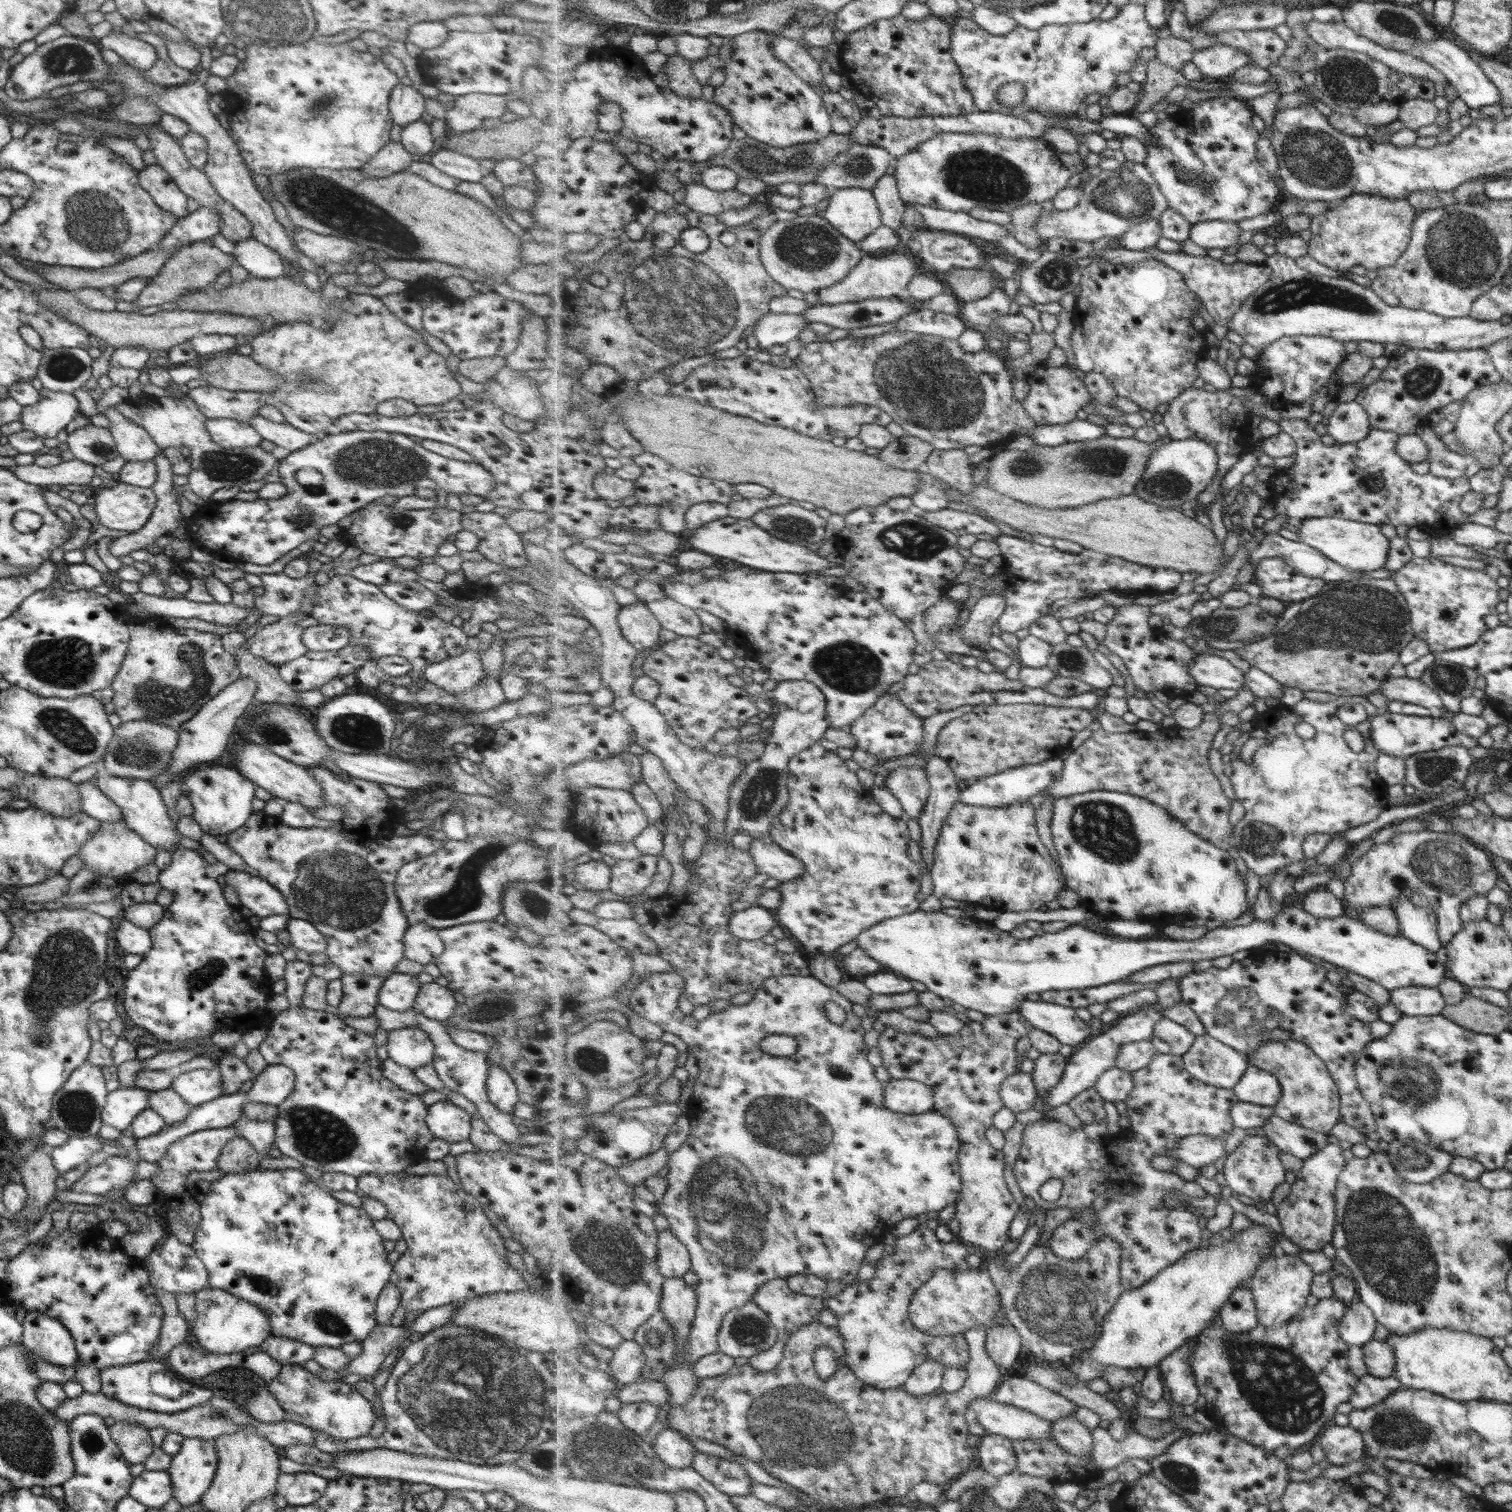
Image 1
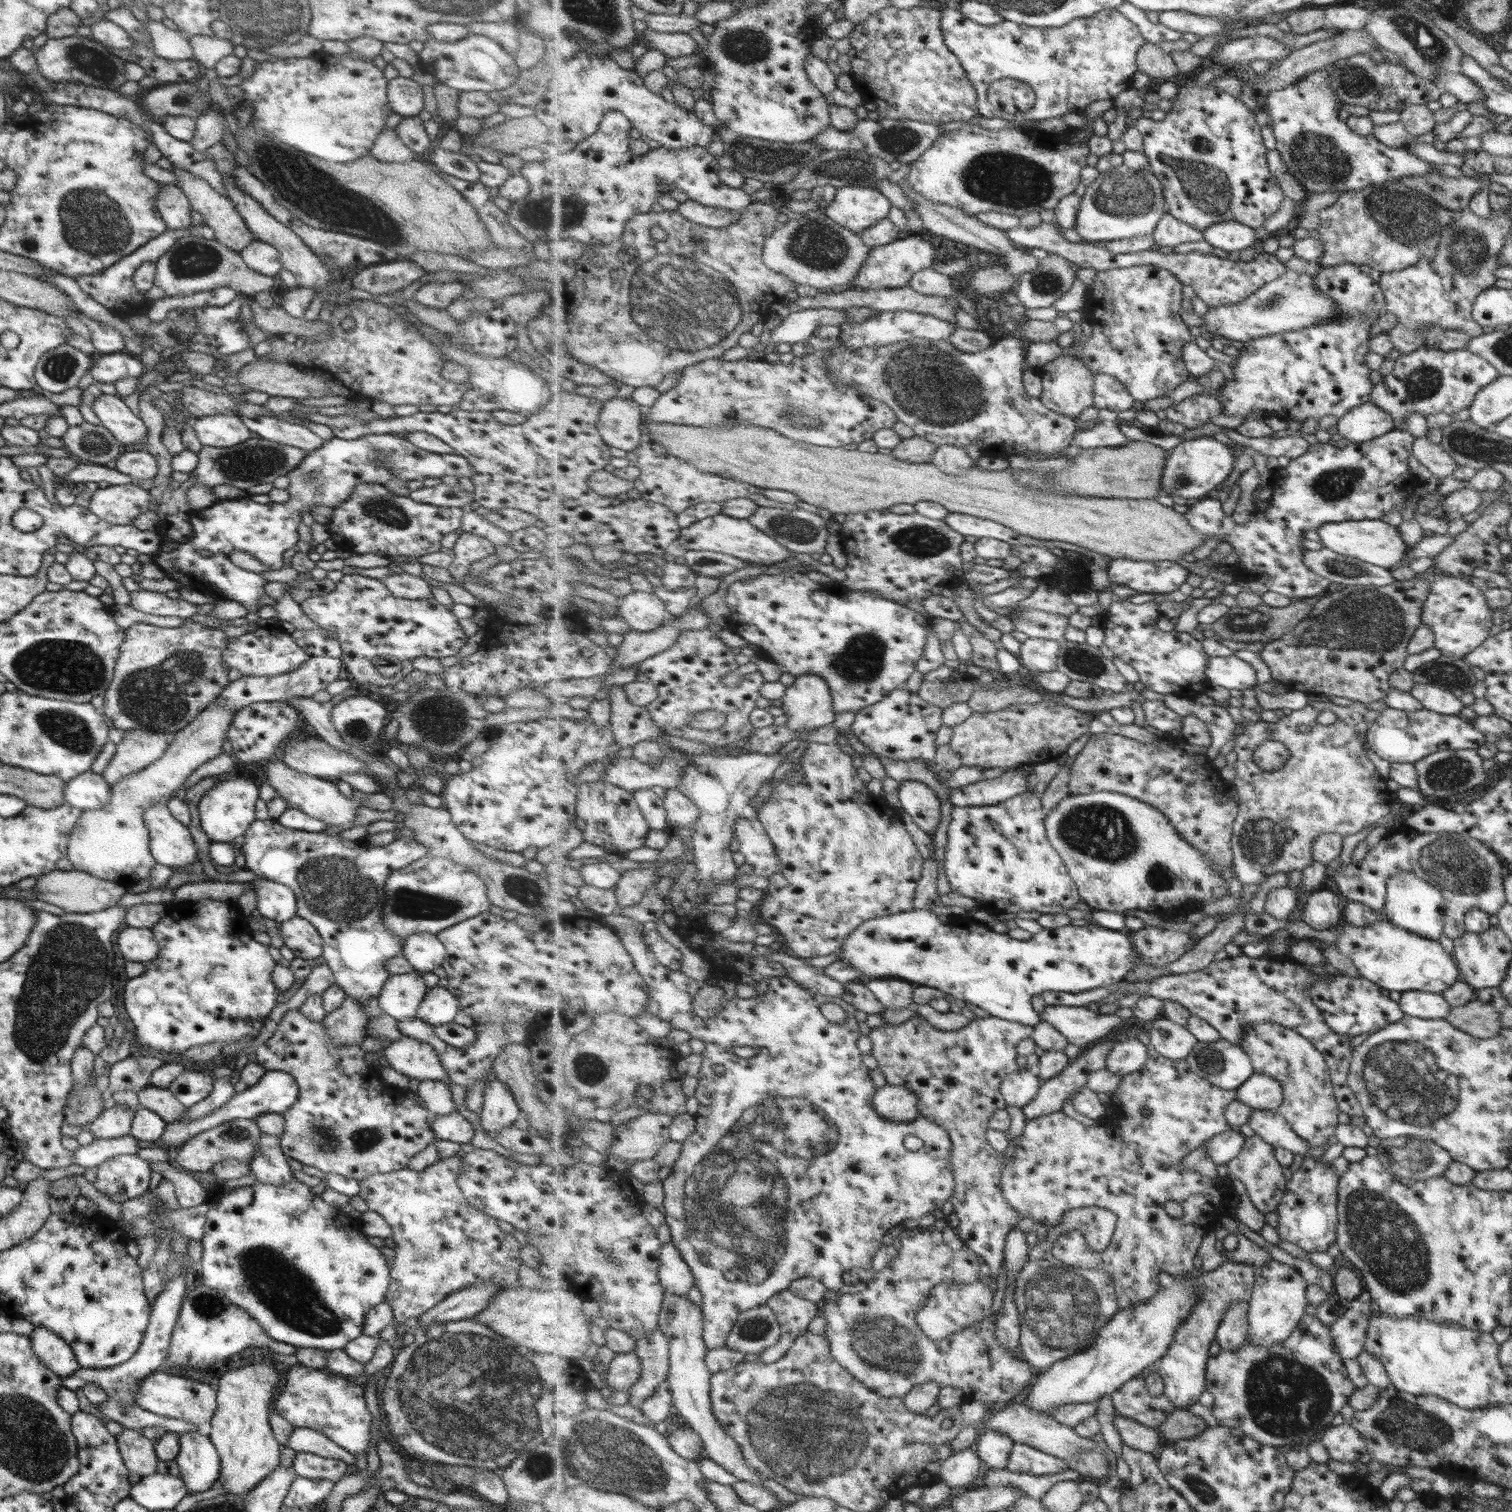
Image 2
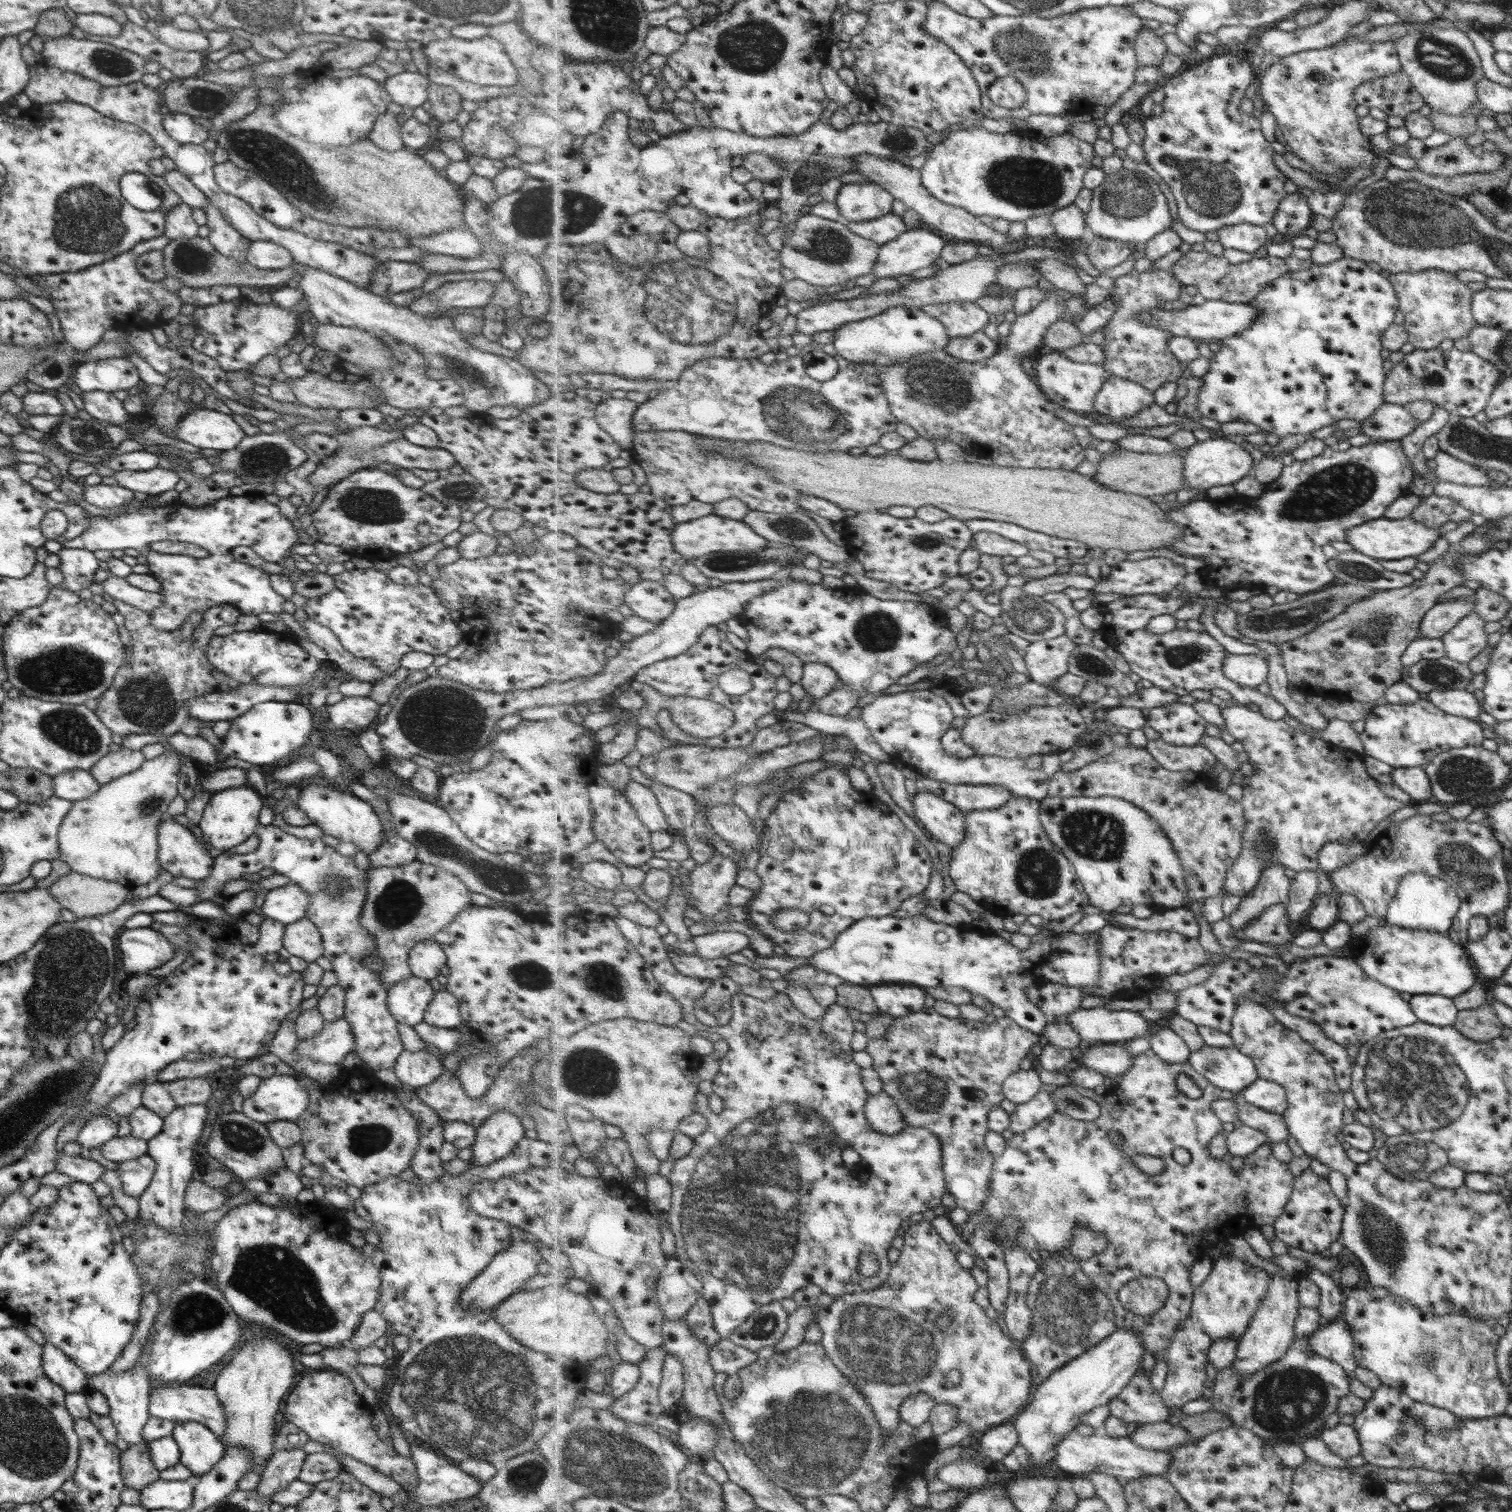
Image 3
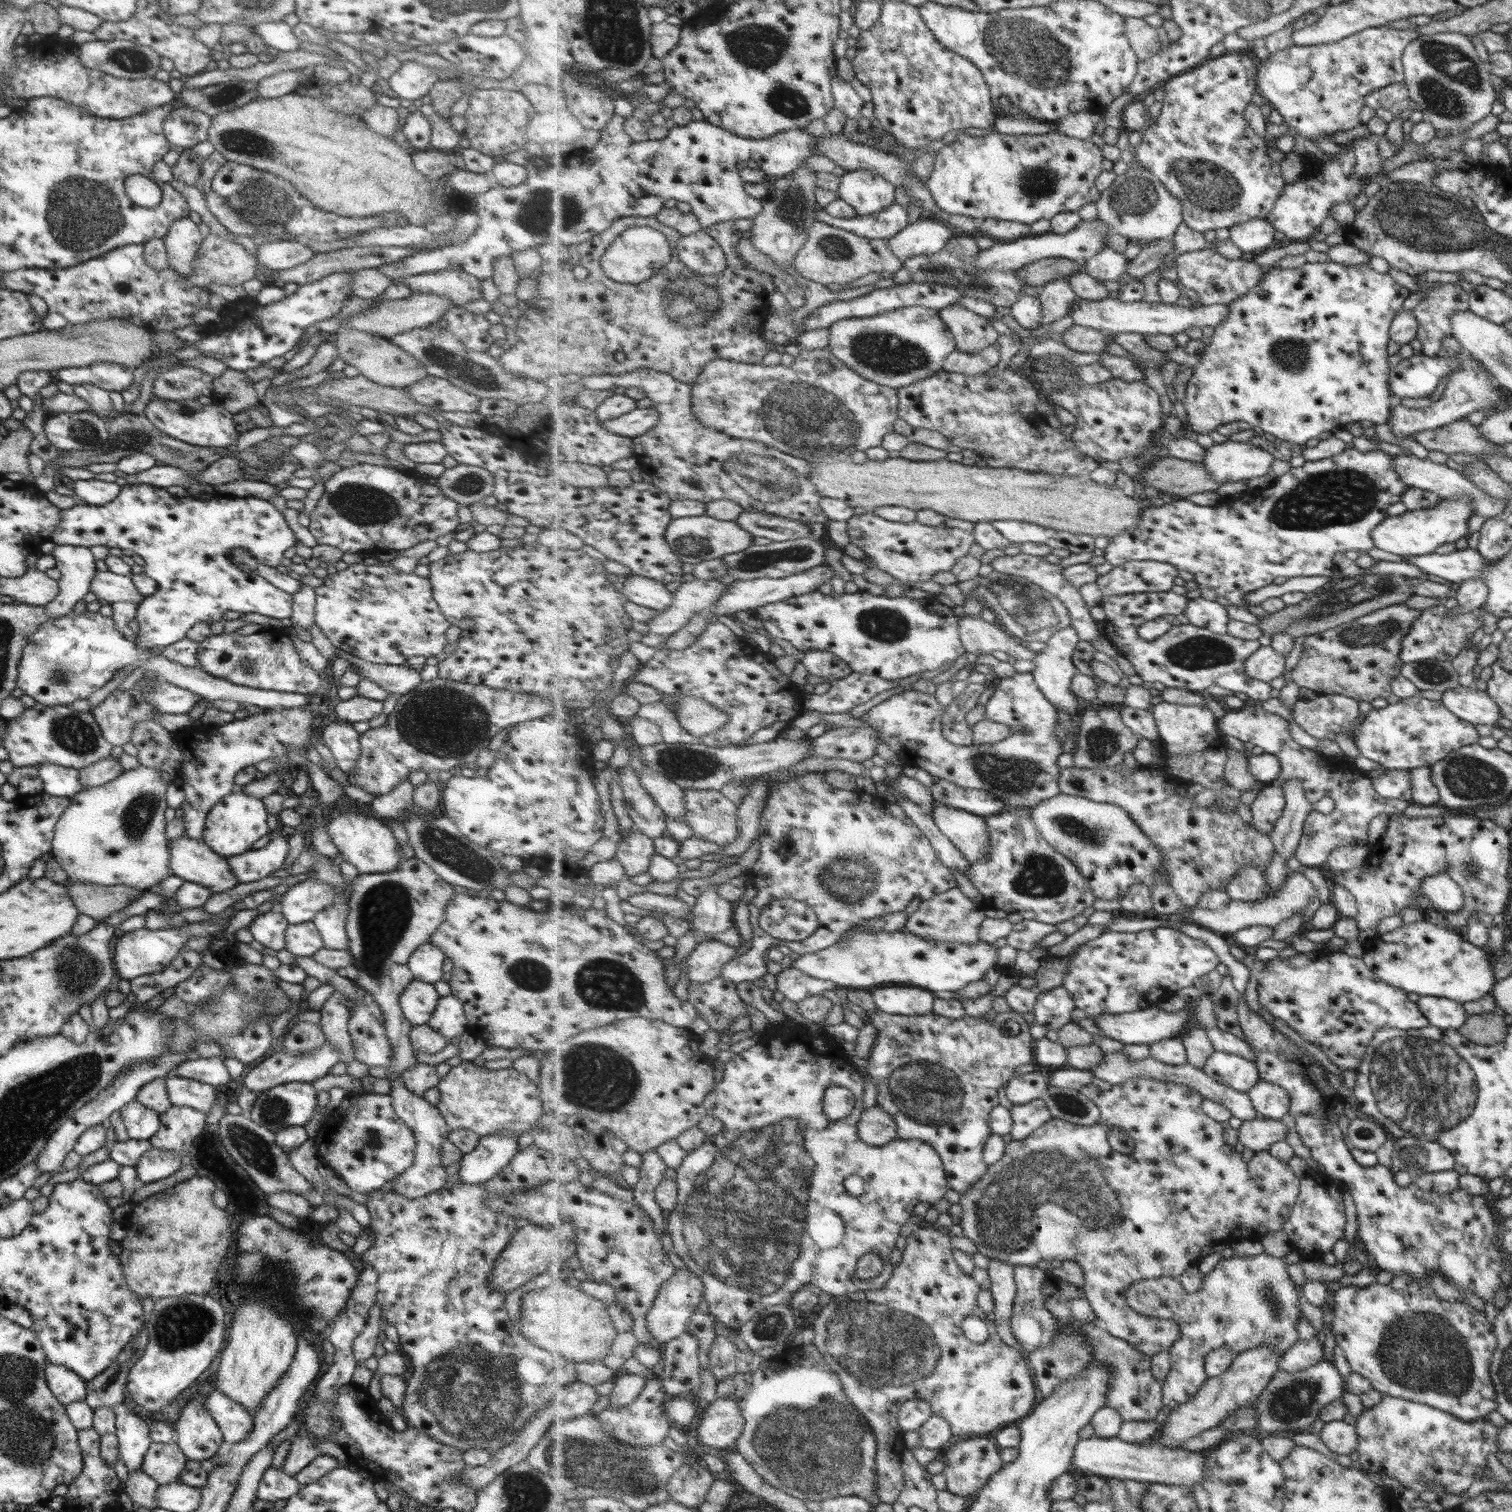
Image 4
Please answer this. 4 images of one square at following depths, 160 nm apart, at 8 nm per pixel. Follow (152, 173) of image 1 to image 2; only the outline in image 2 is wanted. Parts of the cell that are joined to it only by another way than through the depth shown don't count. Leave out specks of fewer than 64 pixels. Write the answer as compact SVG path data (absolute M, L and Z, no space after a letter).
M160 185L156 198L156 209L169 230L179 230L192 226L188 198L177 185Z

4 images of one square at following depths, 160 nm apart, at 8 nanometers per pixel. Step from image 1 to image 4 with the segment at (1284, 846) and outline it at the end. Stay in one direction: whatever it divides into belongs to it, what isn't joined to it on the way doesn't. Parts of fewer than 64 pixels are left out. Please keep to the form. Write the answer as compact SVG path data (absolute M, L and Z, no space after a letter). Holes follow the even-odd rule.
M1243 706L1238 710L1225 713L1218 722L1220 731L1224 735L1231 735L1242 742L1251 742L1263 749L1264 753L1279 758L1281 773L1276 780L1267 784L1283 786L1291 779L1297 779L1305 788L1305 796L1311 804L1319 802L1321 798L1330 797L1334 802L1331 813L1323 814L1319 810L1309 812L1300 845L1296 851L1296 858L1305 867L1316 869L1325 867L1327 860L1339 846L1346 844L1366 844L1367 824L1377 814L1402 813L1409 802L1403 800L1382 798L1373 788L1373 779L1367 778L1364 772L1359 772L1353 760L1342 756L1331 758L1321 754L1318 750L1307 750L1297 744L1289 732L1289 722L1277 714L1267 712L1261 706L1248 708ZM1247 865L1241 867L1241 871L1226 884L1225 891L1232 900L1255 902L1266 899L1270 888L1261 869Z

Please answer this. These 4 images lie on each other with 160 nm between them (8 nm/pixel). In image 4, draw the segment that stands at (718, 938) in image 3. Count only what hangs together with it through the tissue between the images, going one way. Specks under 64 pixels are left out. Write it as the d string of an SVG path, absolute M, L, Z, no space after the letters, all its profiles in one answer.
M701 941L685 960L688 980L692 984L705 984L722 976L723 967L737 954L737 947L721 941Z

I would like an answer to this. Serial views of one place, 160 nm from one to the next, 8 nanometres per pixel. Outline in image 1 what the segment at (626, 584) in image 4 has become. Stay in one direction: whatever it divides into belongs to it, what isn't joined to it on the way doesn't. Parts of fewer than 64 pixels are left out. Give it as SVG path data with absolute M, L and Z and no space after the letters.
M644 601L620 608L618 621L623 634L636 649L651 648L659 642L661 623Z

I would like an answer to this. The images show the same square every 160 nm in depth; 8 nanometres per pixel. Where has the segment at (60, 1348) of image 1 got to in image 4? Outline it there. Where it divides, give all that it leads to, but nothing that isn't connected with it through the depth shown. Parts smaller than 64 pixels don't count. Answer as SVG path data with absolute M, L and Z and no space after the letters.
M46 1361L44 1377L46 1385L59 1404L65 1406L72 1402L84 1400L86 1382L71 1370Z

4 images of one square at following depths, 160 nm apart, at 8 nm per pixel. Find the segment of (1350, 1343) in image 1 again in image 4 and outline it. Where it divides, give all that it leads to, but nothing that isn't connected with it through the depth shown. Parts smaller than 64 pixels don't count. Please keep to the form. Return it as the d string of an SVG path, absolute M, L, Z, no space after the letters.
M1320 1338L1311 1341L1299 1340L1279 1361L1279 1368L1285 1372L1301 1372L1323 1362L1323 1342Z

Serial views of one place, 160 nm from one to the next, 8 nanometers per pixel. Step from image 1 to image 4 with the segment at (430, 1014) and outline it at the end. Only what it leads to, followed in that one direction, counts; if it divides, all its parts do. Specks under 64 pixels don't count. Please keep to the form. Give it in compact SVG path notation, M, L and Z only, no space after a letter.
M451 995L439 997L426 1024L448 1042L456 1040L466 1032L466 1019L459 999Z

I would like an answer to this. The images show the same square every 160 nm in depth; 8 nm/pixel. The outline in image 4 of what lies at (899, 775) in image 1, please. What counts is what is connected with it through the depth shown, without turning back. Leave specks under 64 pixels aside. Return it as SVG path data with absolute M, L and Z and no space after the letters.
M935 802L934 821L953 841L969 863L979 863L989 857L992 849L990 826L986 817Z

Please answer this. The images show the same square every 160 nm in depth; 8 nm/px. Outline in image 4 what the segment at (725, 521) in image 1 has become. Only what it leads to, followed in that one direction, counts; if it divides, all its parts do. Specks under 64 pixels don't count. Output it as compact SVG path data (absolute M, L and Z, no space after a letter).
M688 516L674 518L666 528L666 541L674 547L683 562L699 564L700 562L719 559L725 555L741 552L753 545L755 537L736 521L725 521L710 516Z

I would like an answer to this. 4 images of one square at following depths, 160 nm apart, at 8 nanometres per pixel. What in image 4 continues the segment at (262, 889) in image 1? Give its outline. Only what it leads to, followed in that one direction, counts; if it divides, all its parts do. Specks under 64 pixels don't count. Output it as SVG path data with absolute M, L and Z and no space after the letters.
M303 880L289 887L277 905L288 924L309 922L332 903L332 886L323 881Z

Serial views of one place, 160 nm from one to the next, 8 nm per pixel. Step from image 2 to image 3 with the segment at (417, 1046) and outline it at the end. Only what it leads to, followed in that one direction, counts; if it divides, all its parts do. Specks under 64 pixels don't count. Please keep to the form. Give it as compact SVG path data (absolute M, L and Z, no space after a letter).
M402 1049L392 1068L401 1085L417 1089L431 1084L443 1070L440 1059L422 1050L410 1052Z

